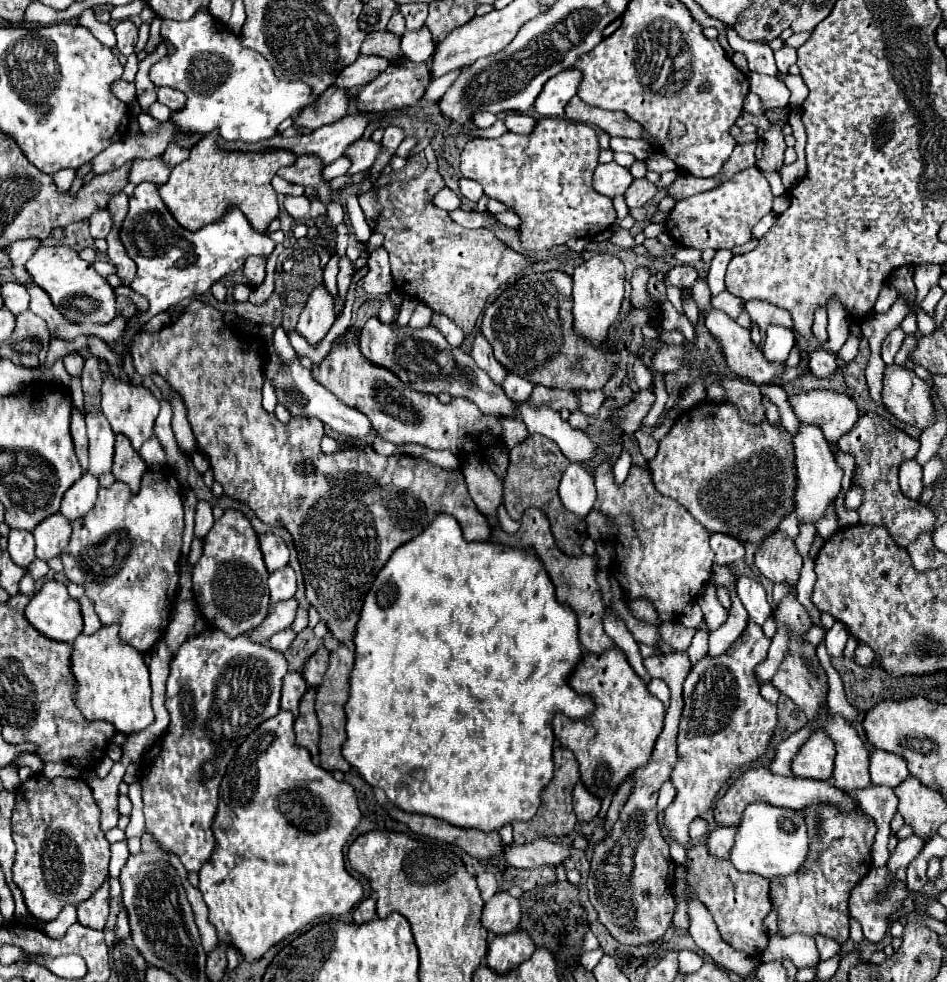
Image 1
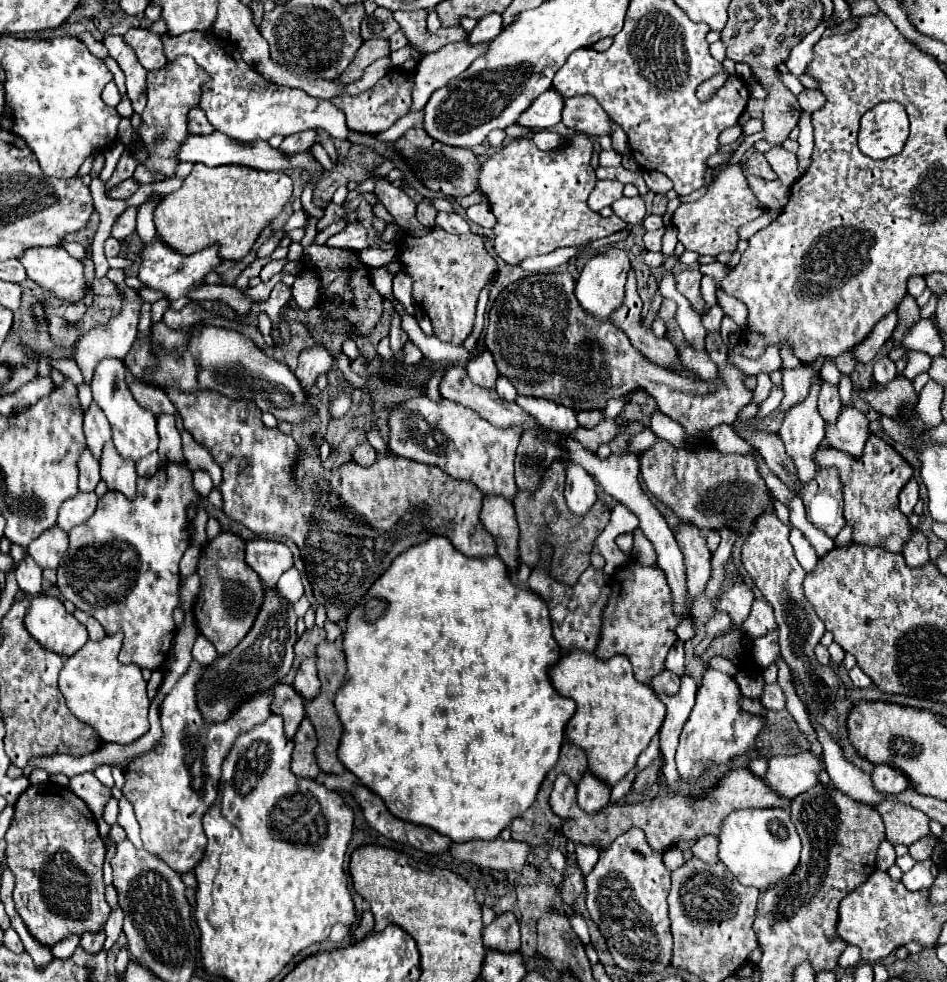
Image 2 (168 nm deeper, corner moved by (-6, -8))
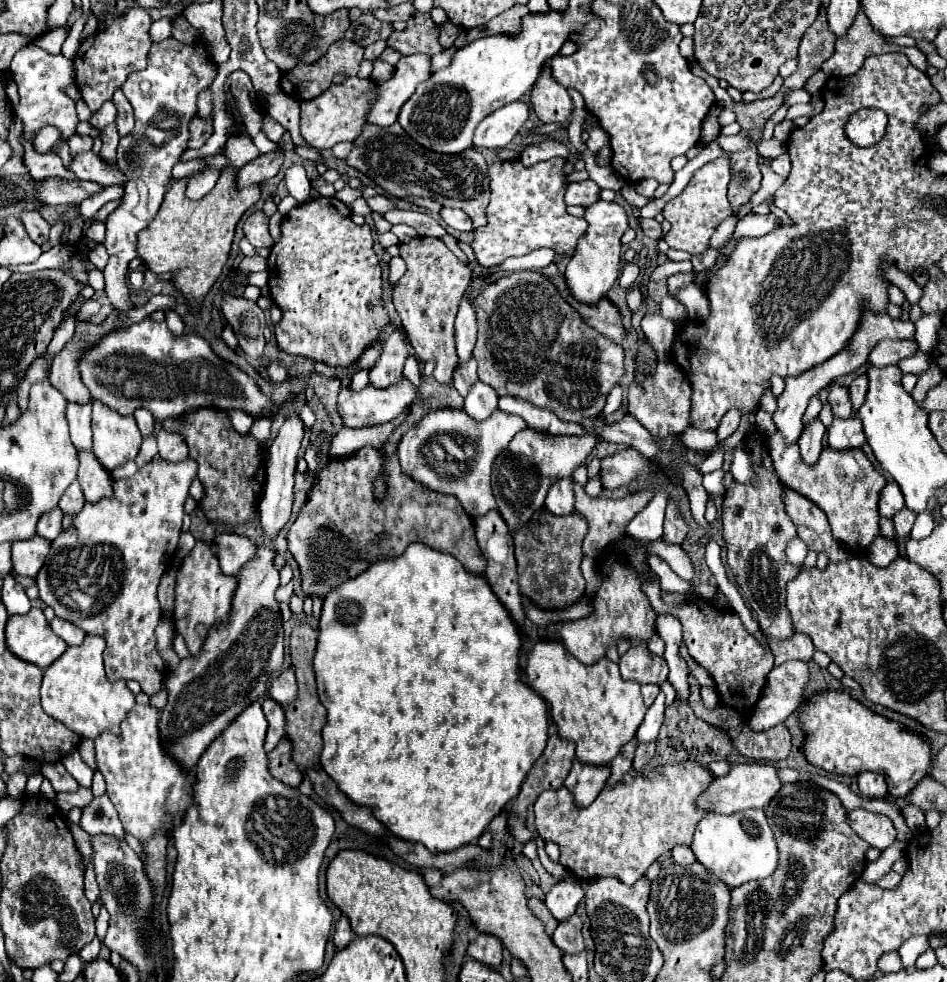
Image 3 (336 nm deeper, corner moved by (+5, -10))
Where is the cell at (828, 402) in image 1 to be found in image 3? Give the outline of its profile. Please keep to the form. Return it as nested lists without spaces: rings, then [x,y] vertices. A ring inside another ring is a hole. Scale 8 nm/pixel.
[[[858,417],[834,419],[828,429],[828,445],[832,449],[860,449],[866,443],[866,435]]]

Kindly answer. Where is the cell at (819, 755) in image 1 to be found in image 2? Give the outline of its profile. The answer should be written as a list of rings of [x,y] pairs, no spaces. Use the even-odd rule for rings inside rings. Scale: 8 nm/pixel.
[[[801,751],[797,755],[781,755],[769,759],[769,771],[763,777],[765,783],[783,797],[797,797],[819,783],[823,757],[813,751]]]

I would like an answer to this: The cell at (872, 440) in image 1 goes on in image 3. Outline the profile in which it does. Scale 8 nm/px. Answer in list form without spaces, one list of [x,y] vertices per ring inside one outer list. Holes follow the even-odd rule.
[[[774,433],[768,439],[768,447],[774,461],[774,469],[780,475],[780,481],[786,487],[794,489],[796,493],[810,499],[812,503],[816,503],[826,513],[834,539],[848,551],[868,549],[874,537],[878,537],[878,521],[880,521],[878,497],[886,481],[866,459],[866,455],[860,449],[834,451],[826,447],[818,463],[808,467],[800,457],[798,445],[784,443],[784,437],[780,433]]]

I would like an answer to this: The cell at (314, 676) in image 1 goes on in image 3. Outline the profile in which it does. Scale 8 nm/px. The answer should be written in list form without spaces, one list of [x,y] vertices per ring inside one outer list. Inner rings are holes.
[[[288,669],[288,671],[282,671],[268,687],[268,695],[270,699],[274,699],[278,705],[288,705],[292,703],[292,699],[296,699],[296,691],[298,691],[298,685],[296,685],[296,677],[294,677],[294,671]]]

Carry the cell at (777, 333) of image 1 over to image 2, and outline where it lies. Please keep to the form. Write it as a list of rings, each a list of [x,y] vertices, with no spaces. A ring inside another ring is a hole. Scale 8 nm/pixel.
[[[765,371],[757,373],[757,387],[755,387],[755,397],[753,397],[753,401],[755,401],[755,403],[765,401],[767,395],[769,395],[769,391],[771,391],[771,385],[773,385],[773,383],[771,383],[769,373],[765,373]]]

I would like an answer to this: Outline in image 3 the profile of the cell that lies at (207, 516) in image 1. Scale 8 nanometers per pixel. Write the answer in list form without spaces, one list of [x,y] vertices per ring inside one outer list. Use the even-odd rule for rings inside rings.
[[[138,409],[138,411],[134,411],[134,419],[136,419],[138,427],[140,427],[142,437],[148,437],[148,435],[154,431],[154,417],[152,417],[152,413],[150,413],[148,409]]]

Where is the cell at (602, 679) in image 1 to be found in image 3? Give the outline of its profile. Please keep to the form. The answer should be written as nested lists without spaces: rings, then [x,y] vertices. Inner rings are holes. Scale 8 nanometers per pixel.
[[[562,639],[538,641],[526,657],[526,683],[548,703],[550,719],[558,727],[562,739],[576,743],[576,759],[590,765],[612,761],[620,747],[634,739],[638,725],[646,715],[640,683],[624,681],[618,665],[606,657],[592,665],[580,663],[568,653]]]

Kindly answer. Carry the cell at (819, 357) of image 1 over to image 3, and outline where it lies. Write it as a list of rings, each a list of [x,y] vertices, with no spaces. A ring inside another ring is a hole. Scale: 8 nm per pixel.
[[[820,419],[812,421],[812,423],[806,427],[806,431],[802,433],[802,437],[800,437],[800,441],[798,441],[800,453],[802,453],[802,457],[804,457],[804,463],[814,465],[814,463],[818,461],[820,451],[822,451],[822,447],[824,447],[824,445],[822,445],[824,433],[826,433],[826,429],[824,429],[824,425],[820,423]]]

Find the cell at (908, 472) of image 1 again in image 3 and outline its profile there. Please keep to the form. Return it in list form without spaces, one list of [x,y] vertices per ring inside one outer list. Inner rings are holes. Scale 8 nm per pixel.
[[[888,481],[884,485],[884,489],[880,491],[878,513],[880,513],[880,517],[894,517],[902,509],[904,509],[904,495],[894,481]]]

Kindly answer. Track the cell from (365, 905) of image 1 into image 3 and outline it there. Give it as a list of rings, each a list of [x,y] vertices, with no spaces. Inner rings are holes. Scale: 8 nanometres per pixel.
[[[344,915],[336,921],[332,941],[334,941],[334,945],[336,945],[336,951],[344,949],[344,947],[352,941],[352,929],[350,929],[350,923],[348,923],[348,919],[346,919]]]

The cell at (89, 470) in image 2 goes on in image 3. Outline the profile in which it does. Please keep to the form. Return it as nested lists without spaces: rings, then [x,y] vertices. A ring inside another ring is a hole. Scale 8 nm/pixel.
[[[78,481],[72,483],[64,491],[64,495],[60,497],[58,507],[64,511],[64,515],[78,515],[82,511],[82,507],[84,507],[84,495],[82,495],[82,489],[80,489]]]

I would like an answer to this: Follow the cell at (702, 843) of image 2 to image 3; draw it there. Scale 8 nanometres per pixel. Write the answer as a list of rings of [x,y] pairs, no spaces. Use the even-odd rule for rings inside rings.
[[[686,845],[674,847],[674,849],[672,849],[672,859],[674,859],[674,863],[678,863],[678,865],[690,865],[690,863],[696,861],[696,857],[692,855],[692,849],[686,847]]]

